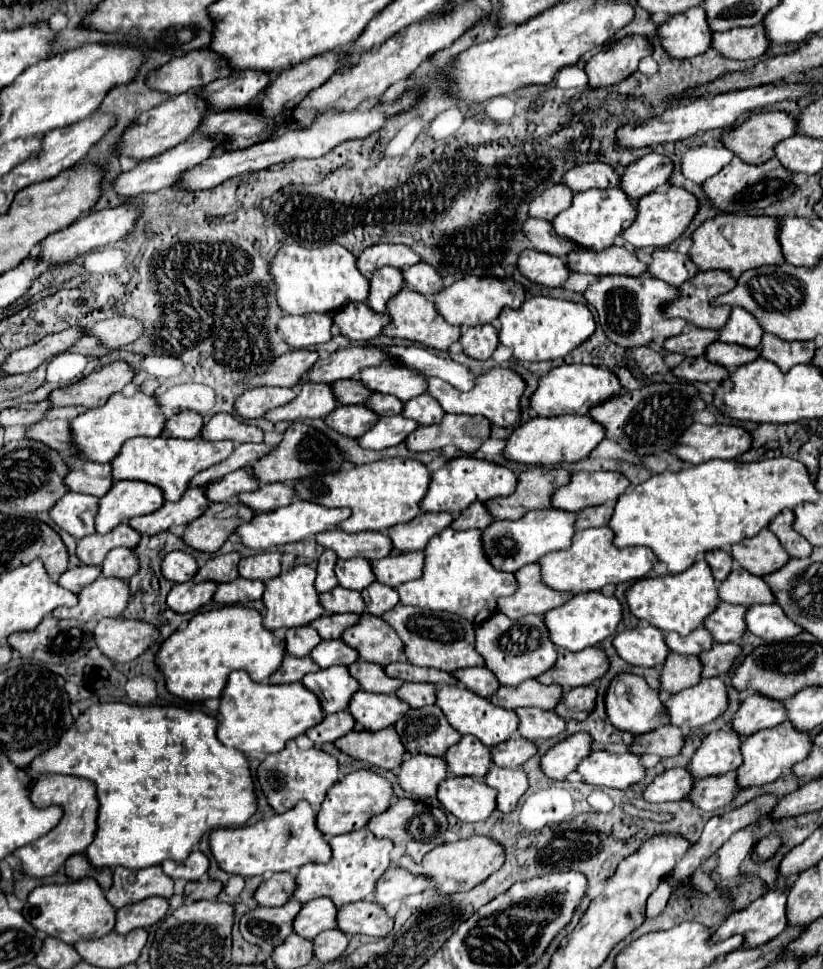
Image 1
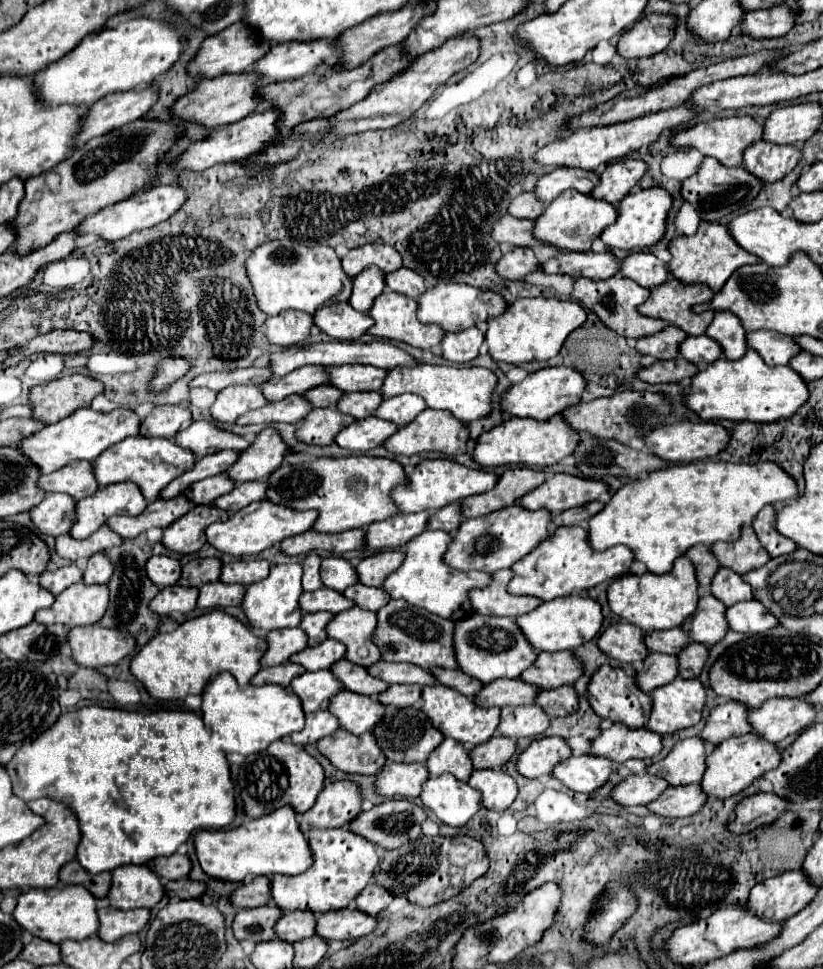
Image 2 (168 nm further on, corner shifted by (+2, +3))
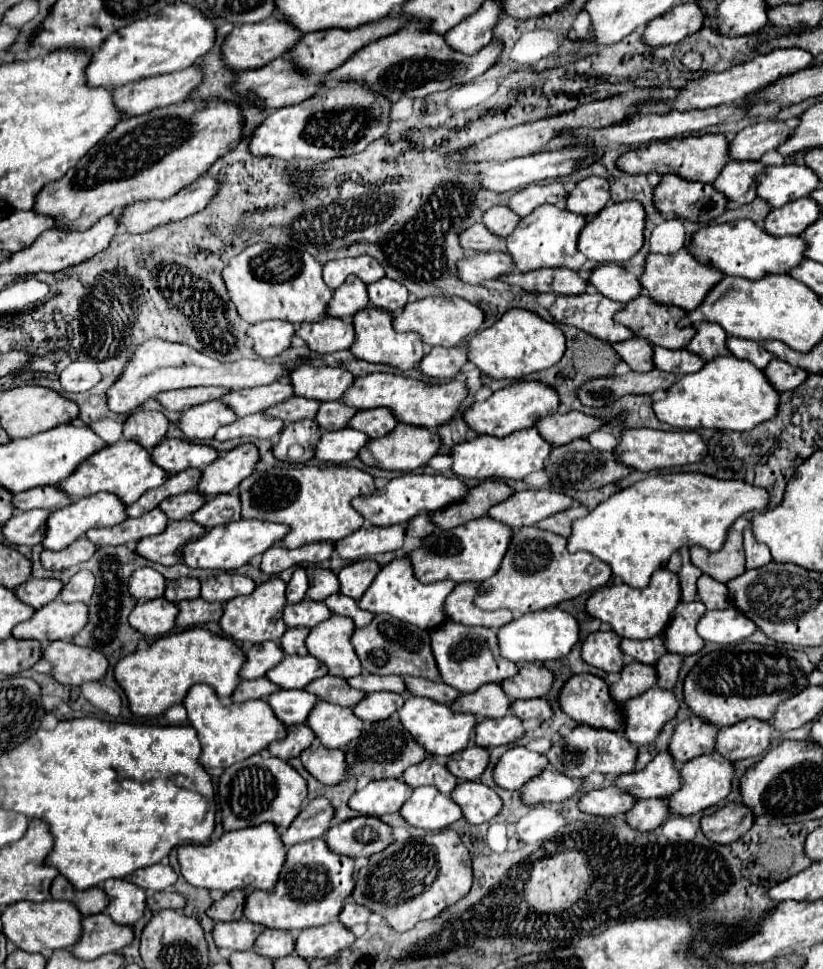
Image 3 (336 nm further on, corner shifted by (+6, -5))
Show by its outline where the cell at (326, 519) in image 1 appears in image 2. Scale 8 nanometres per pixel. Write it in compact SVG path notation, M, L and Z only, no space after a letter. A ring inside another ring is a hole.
M256 501L246 505L242 511L234 513L228 521L224 523L212 523L206 529L206 541L222 551L228 553L232 557L244 557L244 555L256 555L276 543L280 543L286 537L292 535L300 535L304 531L308 531L312 527L312 523L316 521L316 511L292 511L288 507L282 505L274 505L270 501Z

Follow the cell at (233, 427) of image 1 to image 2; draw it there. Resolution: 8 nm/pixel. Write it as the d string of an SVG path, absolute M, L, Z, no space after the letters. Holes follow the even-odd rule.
M208 421L190 423L186 429L178 431L174 441L180 447L186 447L188 451L194 451L196 459L200 459L204 455L210 455L214 451L222 451L222 449L244 451L246 447L250 447L250 443L244 437L238 437L234 433L228 433L228 431L220 431Z

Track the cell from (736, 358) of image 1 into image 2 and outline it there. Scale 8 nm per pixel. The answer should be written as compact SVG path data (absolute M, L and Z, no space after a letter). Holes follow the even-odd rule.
M700 335L700 337L686 337L678 345L678 353L696 367L706 367L708 363L714 363L722 355L722 349L708 335Z

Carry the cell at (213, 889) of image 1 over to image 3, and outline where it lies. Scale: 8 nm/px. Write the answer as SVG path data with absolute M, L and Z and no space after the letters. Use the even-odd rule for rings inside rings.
M148 891L148 907L152 911L162 911L162 909L184 909L186 905L186 897L184 895L178 895L176 891L160 891L160 893L154 893L154 891Z

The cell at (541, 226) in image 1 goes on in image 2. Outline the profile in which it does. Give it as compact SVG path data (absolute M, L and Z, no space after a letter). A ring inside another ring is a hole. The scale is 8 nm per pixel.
M504 215L498 223L492 225L490 235L496 243L510 243L510 245L520 245L520 247L528 247L528 245L536 245L540 241L536 241L532 237L532 227L534 221L526 221L526 219L516 219L512 215Z

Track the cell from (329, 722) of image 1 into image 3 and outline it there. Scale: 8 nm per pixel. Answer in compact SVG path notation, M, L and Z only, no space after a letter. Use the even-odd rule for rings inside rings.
M306 723L290 725L288 737L278 741L278 743L272 743L268 749L274 757L292 759L292 757L298 757L304 749L308 749L314 739L316 739L316 735L314 735L314 731L310 731L310 727Z

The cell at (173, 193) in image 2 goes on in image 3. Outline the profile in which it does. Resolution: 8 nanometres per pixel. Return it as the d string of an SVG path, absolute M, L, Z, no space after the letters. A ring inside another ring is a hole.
M204 175L198 181L194 181L188 187L184 187L182 191L178 191L176 195L172 195L170 199L164 199L164 201L158 201L158 199L138 201L134 205L124 207L120 217L118 217L118 223L120 223L120 227L126 233L146 233L146 231L152 231L152 229L156 229L160 225L166 225L166 223L172 223L172 221L180 221L184 217L190 217L190 215L202 211L206 207L206 203L212 199L214 191L216 191L216 181L212 177L208 177L208 175Z

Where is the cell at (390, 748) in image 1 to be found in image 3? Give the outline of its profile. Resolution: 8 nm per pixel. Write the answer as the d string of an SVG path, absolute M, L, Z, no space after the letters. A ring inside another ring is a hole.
M314 741L310 749L300 755L304 767L324 785L336 785L348 779L346 757L340 749L330 749L320 741Z

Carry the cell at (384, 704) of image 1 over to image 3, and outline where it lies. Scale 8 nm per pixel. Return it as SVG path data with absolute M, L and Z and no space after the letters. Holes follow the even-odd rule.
M318 701L306 723L316 737L332 749L340 749L354 741L362 733L364 725L350 707L340 707L328 701Z

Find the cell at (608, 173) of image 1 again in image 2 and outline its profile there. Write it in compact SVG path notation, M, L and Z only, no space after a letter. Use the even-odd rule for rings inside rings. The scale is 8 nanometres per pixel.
M558 167L546 175L542 175L534 187L534 195L542 203L550 203L566 189L576 189L580 193L590 193L598 185L598 173L584 169L568 169Z

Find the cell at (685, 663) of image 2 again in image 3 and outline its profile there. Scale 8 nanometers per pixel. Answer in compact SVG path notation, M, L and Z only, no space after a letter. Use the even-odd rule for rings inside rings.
M666 653L658 663L654 665L658 671L658 687L660 689L674 689L678 683L678 675L682 669L682 655L678 653Z

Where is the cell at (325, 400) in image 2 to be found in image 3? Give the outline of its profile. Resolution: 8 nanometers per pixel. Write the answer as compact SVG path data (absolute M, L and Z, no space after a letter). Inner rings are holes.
M290 397L286 403L278 403L274 407L266 409L266 415L278 417L284 423L294 423L300 419L314 419L318 413L320 403L314 399L306 399L306 397Z

